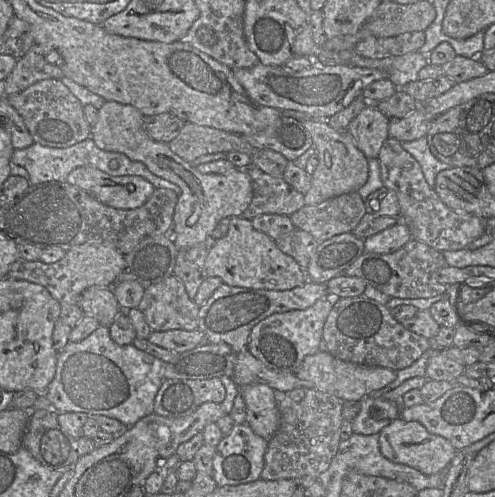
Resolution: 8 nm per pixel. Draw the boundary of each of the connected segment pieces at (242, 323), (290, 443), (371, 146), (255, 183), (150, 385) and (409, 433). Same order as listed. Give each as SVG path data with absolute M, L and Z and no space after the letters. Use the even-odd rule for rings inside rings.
M309 279L304 285L290 290L248 289L223 283L199 307L197 330L205 335L207 343L226 343L238 353L247 349L252 328L266 317L275 313L307 309L327 295L326 284L318 284Z
M296 388L286 392L285 398L278 403L280 425L276 434L268 441L261 478L264 480L279 480L317 477L318 479L318 476L329 468L338 451L341 442L340 429L344 422L342 416L343 404L343 399L313 388Z
M368 103L349 123L346 131L367 159L377 158L383 143L389 137L389 121L376 105Z
M251 165L246 170L252 181L253 198L250 205L243 212L243 218L251 220L261 214L290 216L305 205L304 194L296 191L282 177L273 177Z
M99 326L87 338L79 342L68 342L58 351L56 372L44 394L52 404L52 409L61 412L82 412L88 415L105 415L122 422L126 427L133 426L141 418L154 413L154 400L164 381L165 362L134 345L120 346L113 341L109 330Z
M393 420L379 432L380 451L392 462L405 464L431 475L445 469L455 457L457 450L445 438L430 433L420 422Z

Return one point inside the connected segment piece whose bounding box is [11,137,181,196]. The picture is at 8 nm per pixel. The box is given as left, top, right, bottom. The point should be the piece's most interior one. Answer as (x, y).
(43, 164)

